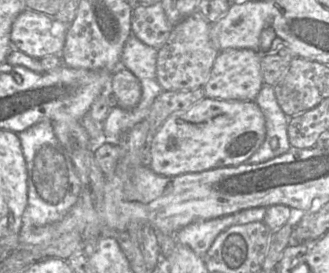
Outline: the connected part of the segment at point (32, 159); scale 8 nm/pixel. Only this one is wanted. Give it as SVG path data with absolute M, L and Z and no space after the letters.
M42 120L17 134L27 167L28 200L22 226L42 227L62 220L76 204L82 184L71 159L57 139L52 122Z

